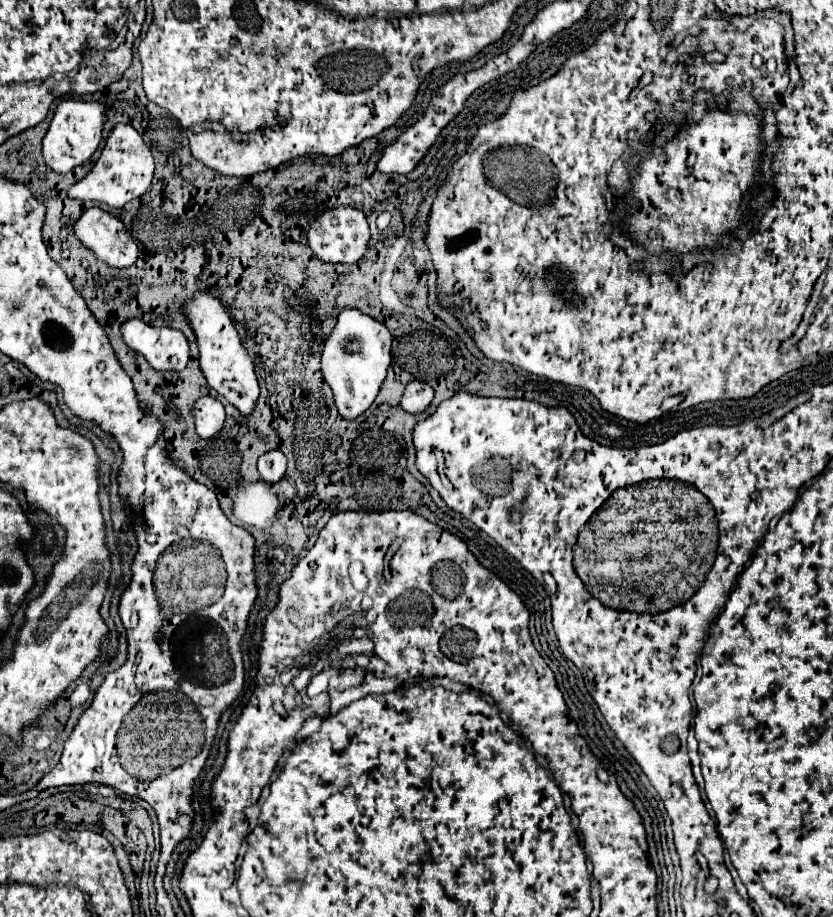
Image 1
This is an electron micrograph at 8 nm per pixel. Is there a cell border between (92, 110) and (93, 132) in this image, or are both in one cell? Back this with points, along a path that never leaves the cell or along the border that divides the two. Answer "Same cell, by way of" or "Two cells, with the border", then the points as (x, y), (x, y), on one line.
Same cell, by way of (89, 122)

